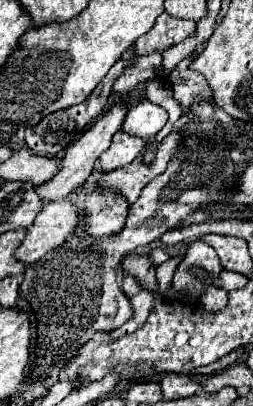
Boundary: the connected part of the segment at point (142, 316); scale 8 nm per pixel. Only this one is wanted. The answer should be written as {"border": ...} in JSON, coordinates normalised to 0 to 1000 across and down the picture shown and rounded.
{"border":[[[549,719],[549,724],[518,729],[510,744],[518,744],[518,759],[526,759],[526,783],[510,793],[494,793],[478,808],[447,813],[439,837],[486,833],[494,823],[534,818],[581,788],[581,773],[597,768],[597,724],[581,724],[581,719]]]}

